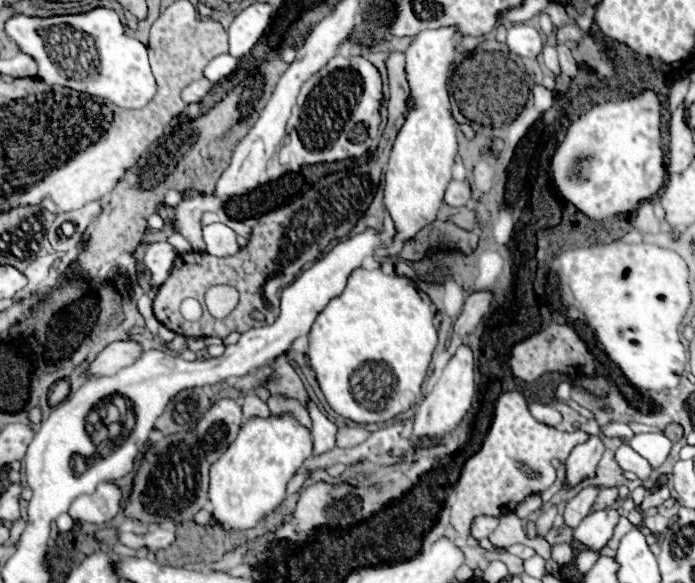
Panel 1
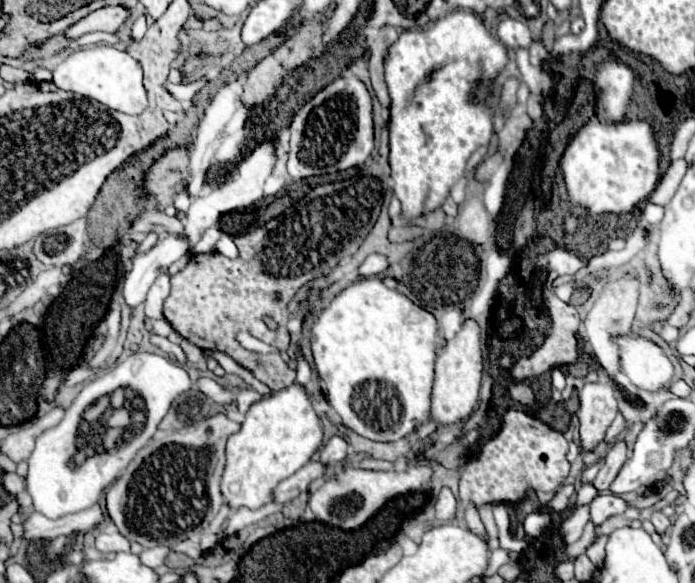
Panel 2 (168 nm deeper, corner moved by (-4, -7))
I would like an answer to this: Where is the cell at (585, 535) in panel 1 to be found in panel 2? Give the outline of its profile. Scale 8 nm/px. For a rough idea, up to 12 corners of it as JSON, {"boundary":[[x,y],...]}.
{"boundary":[[600,493],[590,503],[590,517],[600,525],[628,509],[614,493]]}

